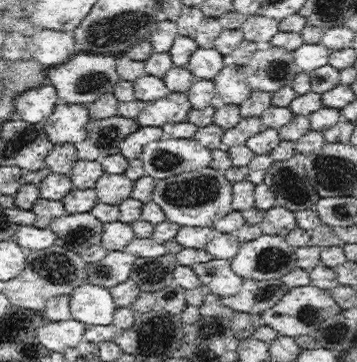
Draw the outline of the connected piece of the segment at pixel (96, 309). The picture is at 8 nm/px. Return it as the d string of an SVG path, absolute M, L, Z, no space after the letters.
M87 282L69 295L71 317L85 325L111 325L116 304L109 288Z

